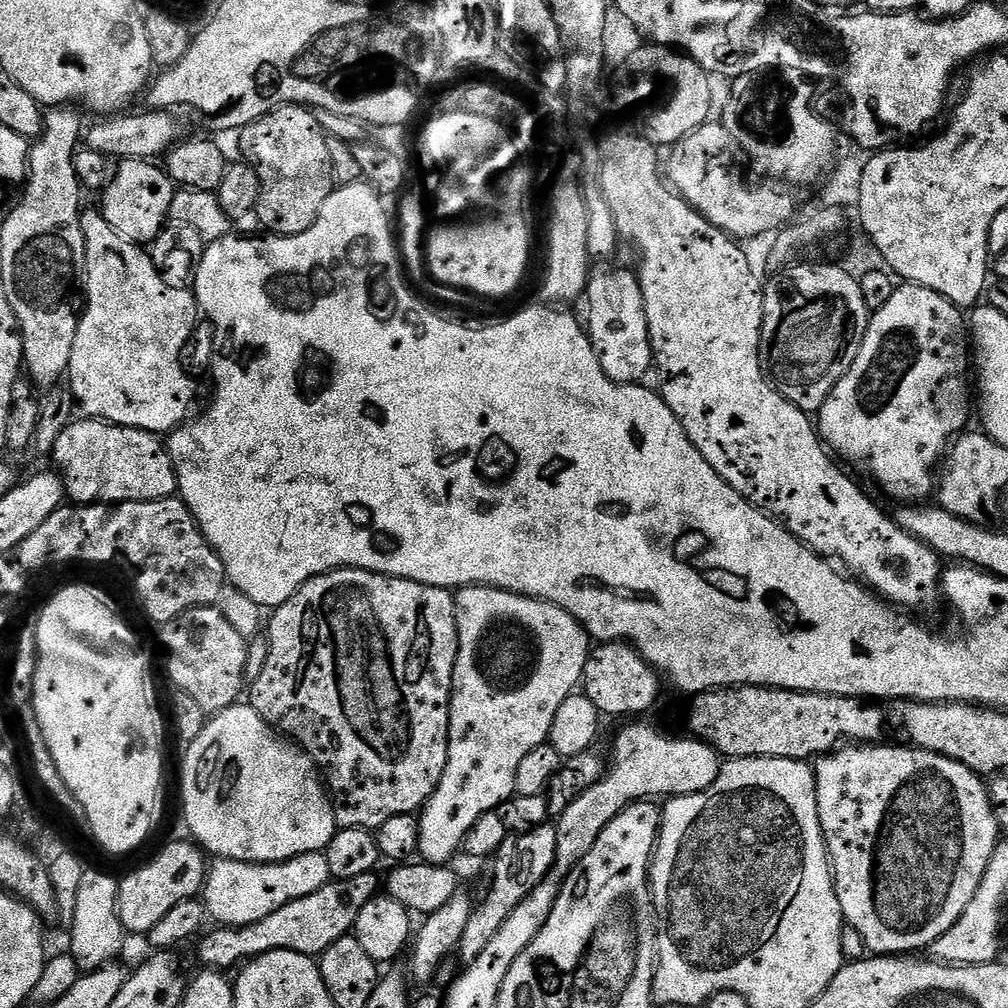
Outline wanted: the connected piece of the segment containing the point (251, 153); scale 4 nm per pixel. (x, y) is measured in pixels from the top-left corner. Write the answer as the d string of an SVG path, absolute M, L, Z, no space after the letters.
M283 104L281 108L276 108L273 112L268 112L262 118L258 118L253 124L248 124L245 128L239 129L238 136L240 136L240 152L244 155L241 157L255 168L260 179L260 197L256 203L255 219L260 219L260 224L264 227L264 230L267 230L273 236L293 236L310 230L310 226L314 226L314 222L320 217L322 206L326 206L326 198L330 198L330 194L334 191L332 163L330 162L330 150L328 149L329 137L324 129L318 126L315 111L307 106L298 104Z

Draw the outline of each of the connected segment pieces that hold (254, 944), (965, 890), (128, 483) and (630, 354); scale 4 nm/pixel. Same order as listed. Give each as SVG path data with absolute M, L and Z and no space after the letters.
M367 872L358 874L358 878L331 879L326 886L314 890L314 894L306 894L306 898L294 898L294 902L286 902L282 910L266 914L262 922L241 928L213 927L213 932L209 931L199 941L200 960L204 963L201 965L208 970L235 969L274 950L290 950L294 954L318 958L330 950L338 938L349 935L355 929L358 914L362 914L362 906L366 906L366 902L370 902L381 891L382 880L378 877L376 872Z
M892 742L875 744L857 743L855 746L844 746L833 750L817 759L814 764L816 773L816 801L818 802L818 822L822 826L824 845L828 851L828 862L832 865L832 881L838 894L838 906L842 910L847 927L852 928L864 939L864 944L872 954L916 954L927 949L954 922L962 918L966 906L978 894L978 886L982 886L982 878L986 874L986 866L990 866L990 858L994 854L1002 829L992 809L990 788L981 777L971 772L962 762L954 762L942 754L927 752L911 746L897 746Z
M76 418L66 426L66 430L62 430L58 442L54 442L50 456L51 459L56 459L55 467L63 479L67 499L76 506L165 500L168 496L176 496L178 492L176 467L170 458L165 441L154 432L109 424L107 420Z
M600 262L591 269L588 277L588 320L586 319L586 331L594 350L598 354L598 362L606 374L615 384L639 384L642 374L654 367L652 355L652 343L650 342L650 330L646 322L646 306L642 298L642 286L639 275L628 268L619 268L612 262Z

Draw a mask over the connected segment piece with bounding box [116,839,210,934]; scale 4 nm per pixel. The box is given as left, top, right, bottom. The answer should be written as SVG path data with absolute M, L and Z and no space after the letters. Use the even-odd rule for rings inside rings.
M187 839L168 844L149 864L119 881L120 893L116 899L116 915L120 917L124 932L146 934L178 902L197 899L204 891L204 879L210 867L205 853ZM204 859L206 859L204 861Z

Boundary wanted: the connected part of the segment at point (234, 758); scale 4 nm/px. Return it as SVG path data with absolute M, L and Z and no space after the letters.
M237 702L221 712L215 713L207 721L205 728L194 741L187 745L188 753L184 756L184 820L192 831L191 839L205 853L222 860L241 860L251 864L277 864L283 860L289 860L302 854L311 852L323 852L334 838L338 830L336 822L336 810L332 807L331 795L326 791L326 785L322 779L322 773L316 767L316 763L309 758L307 752L299 744L288 739L287 736L269 726L248 702Z

